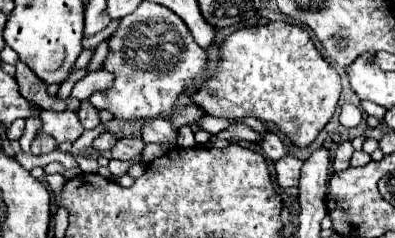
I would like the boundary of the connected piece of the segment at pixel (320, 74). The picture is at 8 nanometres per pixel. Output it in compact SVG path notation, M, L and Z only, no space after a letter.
M270 22L232 32L220 44L220 64L214 78L206 78L190 98L208 116L224 120L252 116L262 122L272 122L294 146L306 148L332 118L340 90L340 74L316 50L306 28Z

